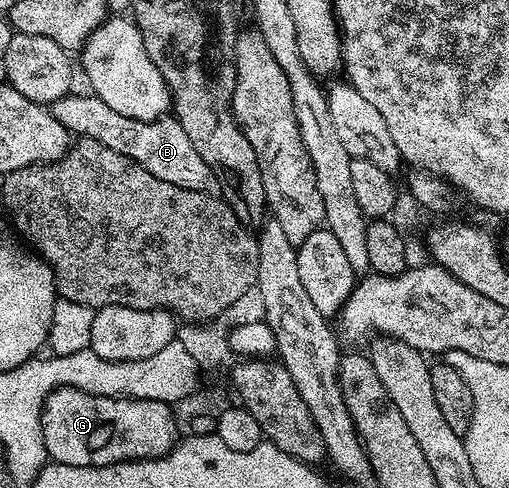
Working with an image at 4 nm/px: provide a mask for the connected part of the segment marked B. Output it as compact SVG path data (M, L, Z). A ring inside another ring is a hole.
M72 91L49 107L53 119L57 119L68 133L79 139L88 137L97 143L105 143L105 147L113 147L113 151L121 151L121 155L141 163L149 175L157 175L157 179L165 179L165 183L173 183L173 187L220 196L217 175L213 175L209 163L197 155L189 135L185 135L185 127L181 127L174 116L164 115L157 121L129 119L129 115L113 111L113 107L108 107L100 97L84 93Z

